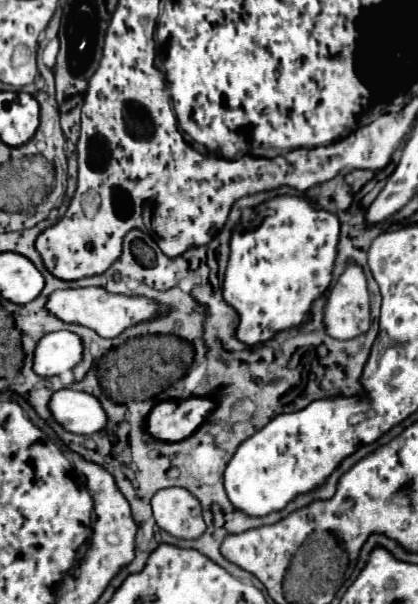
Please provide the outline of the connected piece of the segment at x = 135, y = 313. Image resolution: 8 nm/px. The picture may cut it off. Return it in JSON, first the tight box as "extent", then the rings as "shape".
{"extent":[47,287,169,337],"shape":[[[85,287],[85,289],[65,289],[65,291],[55,291],[51,295],[51,299],[47,301],[47,309],[63,319],[65,323],[79,323],[85,327],[95,329],[101,337],[117,337],[121,335],[125,329],[137,325],[137,323],[145,323],[145,321],[153,321],[159,317],[169,315],[169,305],[157,303],[149,297],[129,297],[129,295],[113,295],[109,291],[105,291],[103,287]]]}

